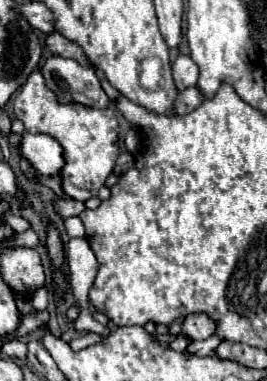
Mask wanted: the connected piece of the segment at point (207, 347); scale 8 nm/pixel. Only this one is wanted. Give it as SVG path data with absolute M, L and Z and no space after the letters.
M212 334L210 338L206 338L206 340L202 340L202 342L192 342L186 352L190 352L190 354L196 352L198 356L210 356L210 354L214 354L214 348L218 348L220 342L222 342L222 340L218 340L218 336Z

